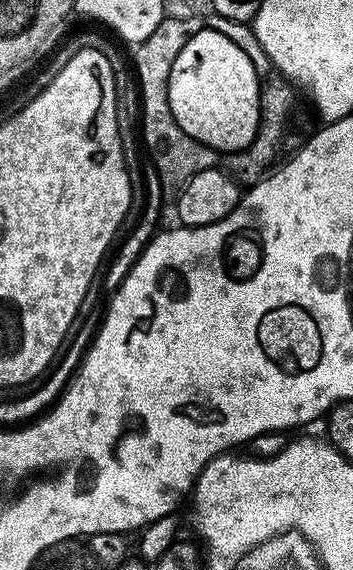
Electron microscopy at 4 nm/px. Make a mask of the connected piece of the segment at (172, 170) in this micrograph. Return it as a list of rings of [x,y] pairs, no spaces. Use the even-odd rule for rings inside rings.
[[[196,16],[189,19],[171,19],[165,17],[161,24],[147,40],[136,45],[133,52],[133,62],[137,72],[141,102],[143,104],[143,140],[151,156],[151,160],[158,172],[157,176],[161,184],[162,199],[164,201],[176,201],[185,184],[197,173],[207,168],[218,165],[219,154],[213,148],[197,139],[191,138],[171,114],[170,106],[170,74],[179,53],[187,42],[204,28],[202,17]]]

